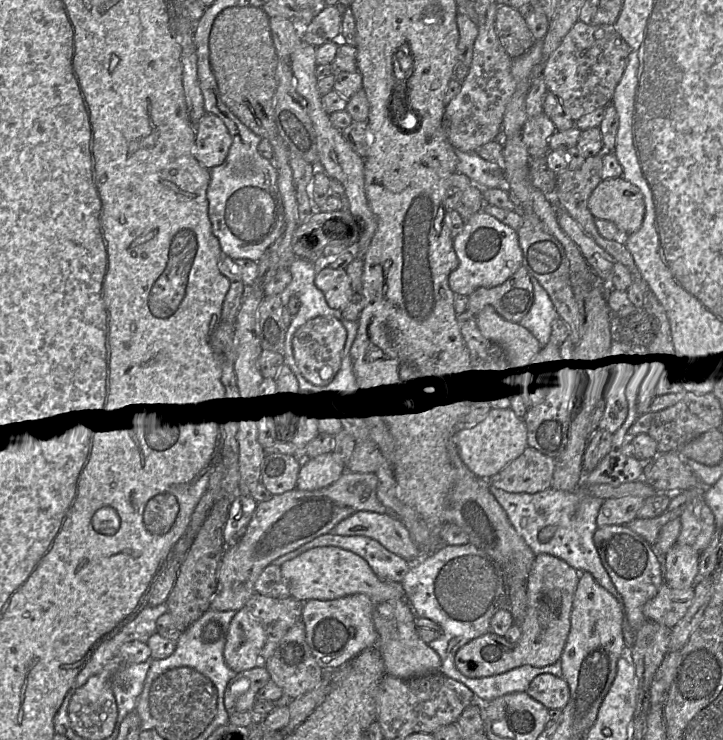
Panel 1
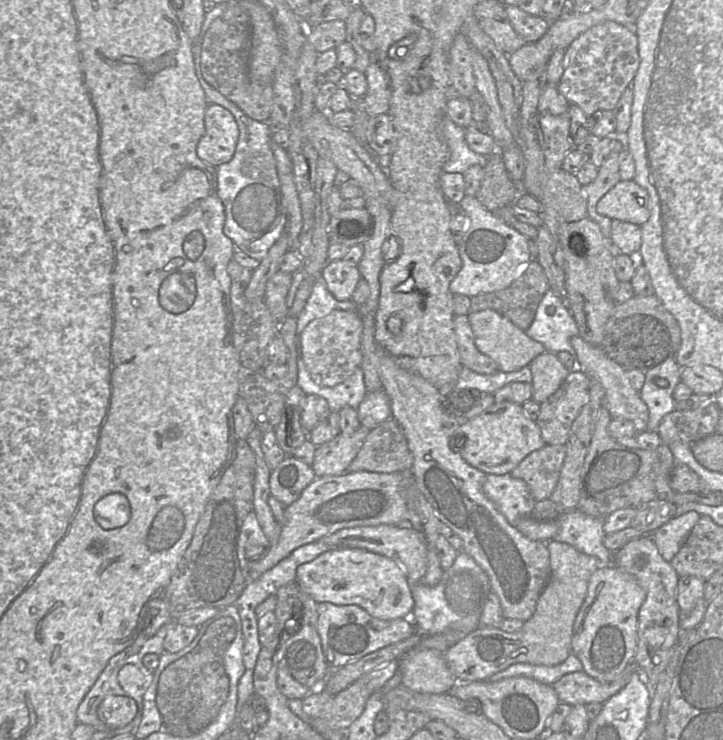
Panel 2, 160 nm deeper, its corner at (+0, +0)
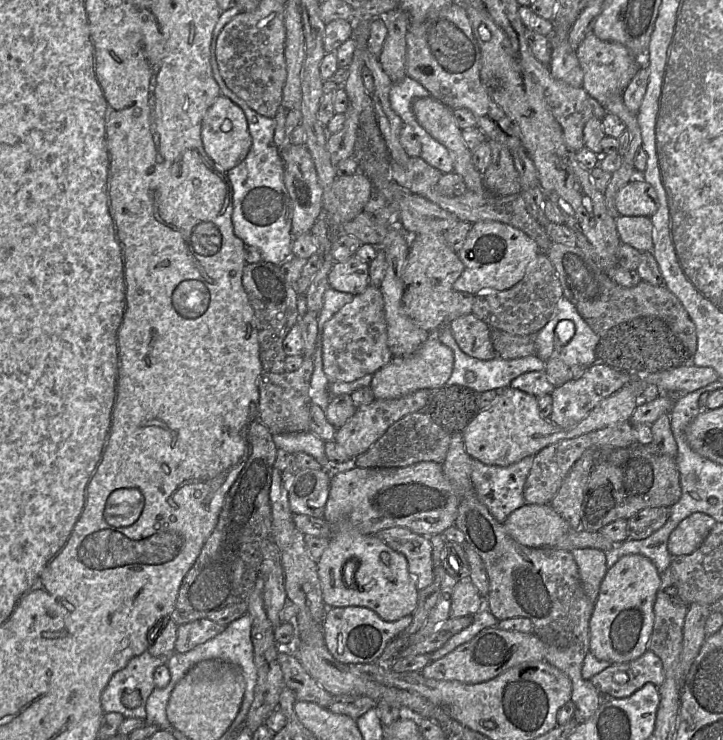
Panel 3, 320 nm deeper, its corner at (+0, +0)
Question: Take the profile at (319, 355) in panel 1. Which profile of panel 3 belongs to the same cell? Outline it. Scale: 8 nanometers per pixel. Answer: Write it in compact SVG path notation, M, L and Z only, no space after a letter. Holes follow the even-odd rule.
M368 286L360 294L354 295L351 302L344 305L324 325L320 335L323 357L323 371L329 382L351 382L366 374L374 374L388 364L393 355L387 344L387 323L383 295L379 287Z

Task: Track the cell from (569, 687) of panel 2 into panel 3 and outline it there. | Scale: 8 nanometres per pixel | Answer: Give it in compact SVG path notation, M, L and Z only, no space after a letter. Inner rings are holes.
M647 649L635 660L612 664L589 680L601 694L608 694L612 698L625 698L647 683L659 687L664 678L661 659Z

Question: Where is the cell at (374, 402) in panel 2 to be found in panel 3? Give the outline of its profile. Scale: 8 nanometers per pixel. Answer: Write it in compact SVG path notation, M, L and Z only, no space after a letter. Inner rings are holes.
M430 336L413 354L393 357L384 367L373 374L370 388L375 399L396 399L420 389L437 390L444 387L454 366L454 353L436 336Z

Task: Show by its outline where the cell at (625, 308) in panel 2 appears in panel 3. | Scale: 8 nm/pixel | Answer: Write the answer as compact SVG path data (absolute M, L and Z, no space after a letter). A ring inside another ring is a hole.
M553 242L545 254L555 268L564 296L600 337L621 323L640 317L654 317L664 321L689 352L696 352L696 327L680 300L666 286L655 286L645 281L633 287L620 286L590 254L578 247Z

